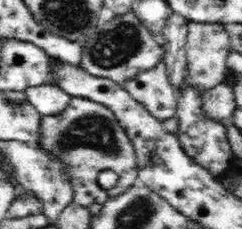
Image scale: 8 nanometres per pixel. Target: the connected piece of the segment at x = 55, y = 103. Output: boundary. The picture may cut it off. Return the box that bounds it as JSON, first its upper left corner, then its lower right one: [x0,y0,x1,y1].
[25,85,72,116]

